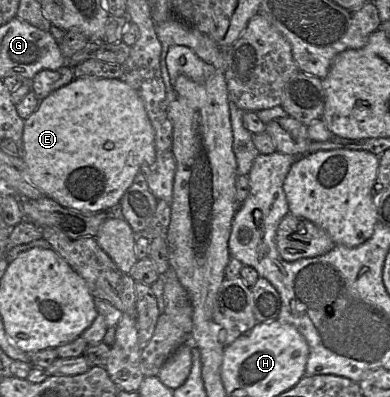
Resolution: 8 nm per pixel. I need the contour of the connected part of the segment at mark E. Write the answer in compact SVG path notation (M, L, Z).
M76 78L69 84L53 91L40 101L37 109L25 120L23 131L22 158L28 167L31 182L43 193L63 207L81 213L115 212L119 203L143 166L155 162L155 132L138 93L121 79Z

